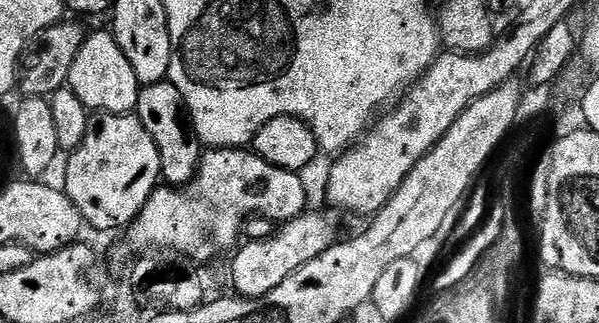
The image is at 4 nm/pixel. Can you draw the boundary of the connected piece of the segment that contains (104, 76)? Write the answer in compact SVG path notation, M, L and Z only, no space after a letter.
M109 31L90 32L86 36L79 55L75 55L69 68L67 85L79 95L79 99L83 99L89 110L99 113L133 113L142 90L135 79L135 71L131 71L131 63L127 63L127 55L123 55L119 43Z

